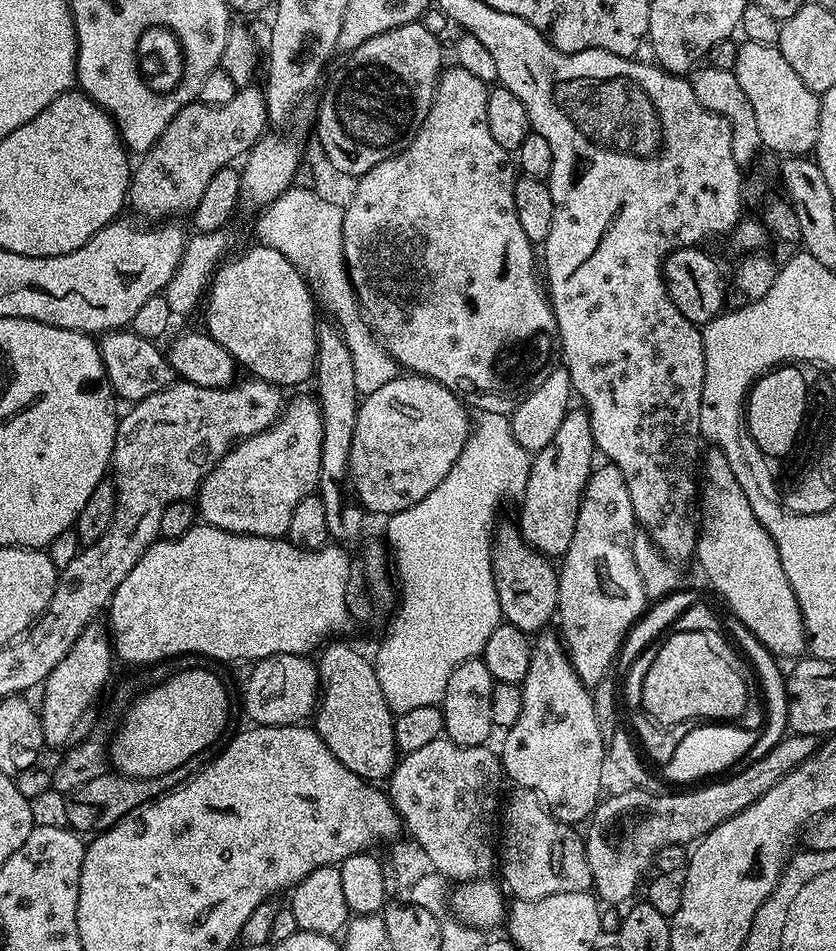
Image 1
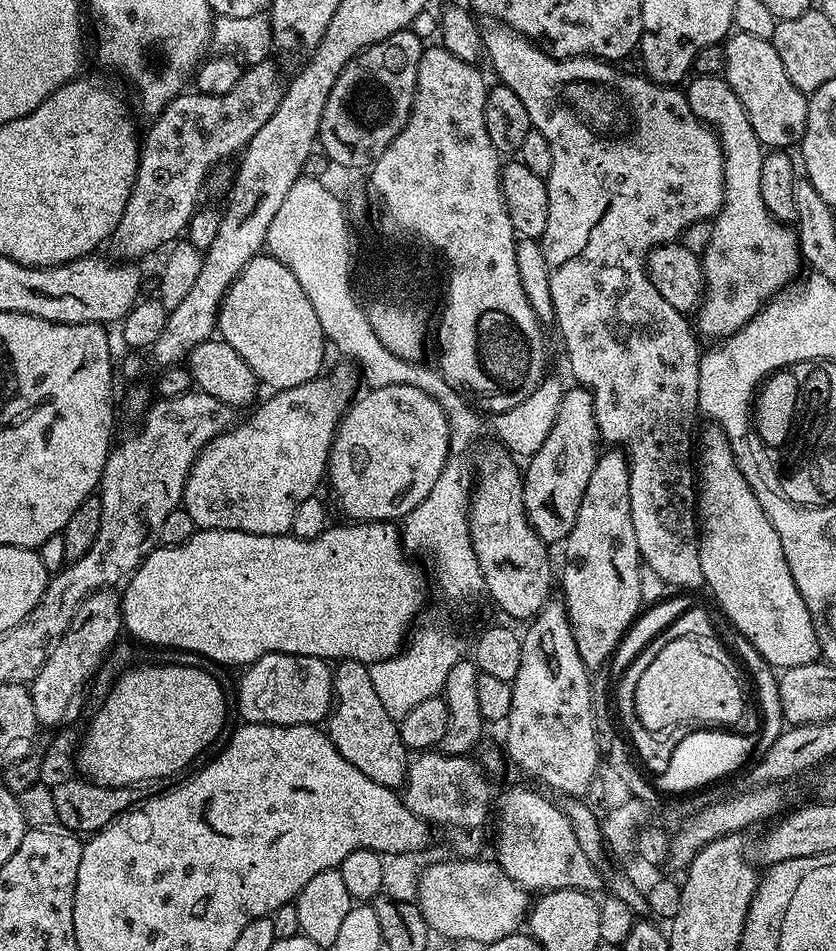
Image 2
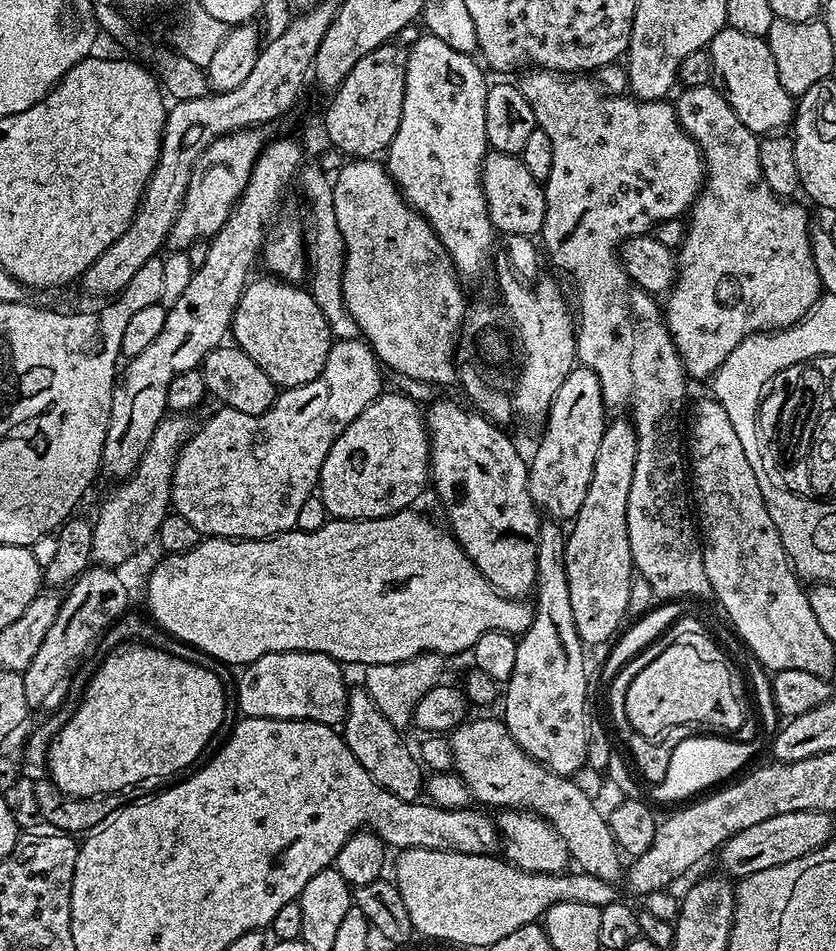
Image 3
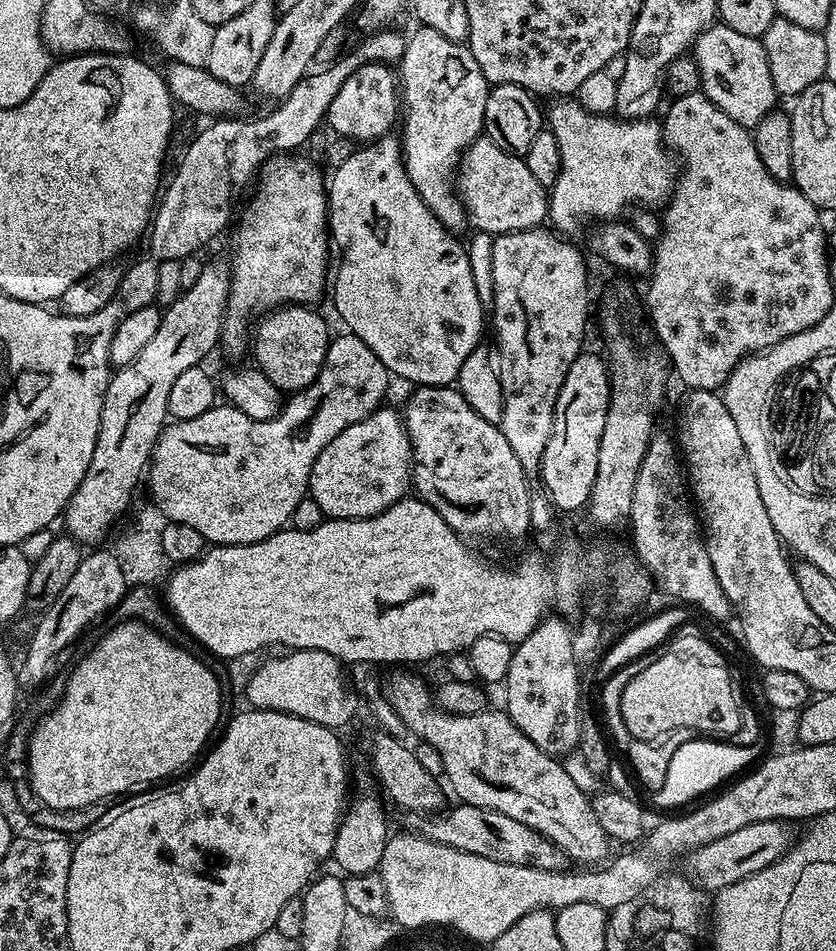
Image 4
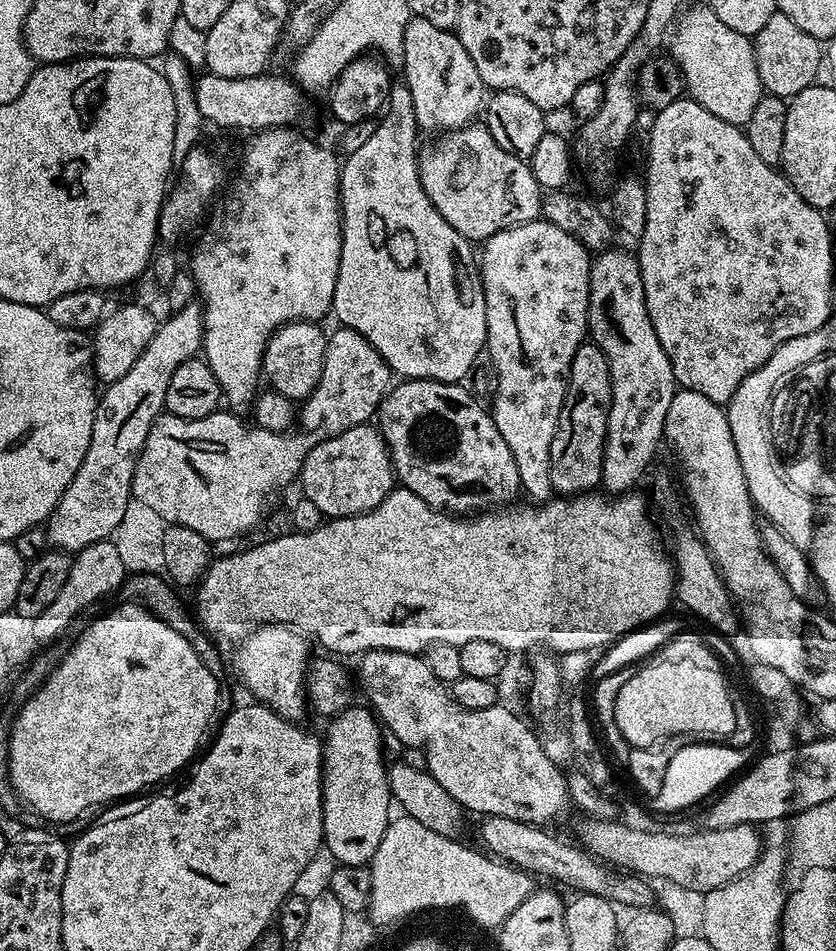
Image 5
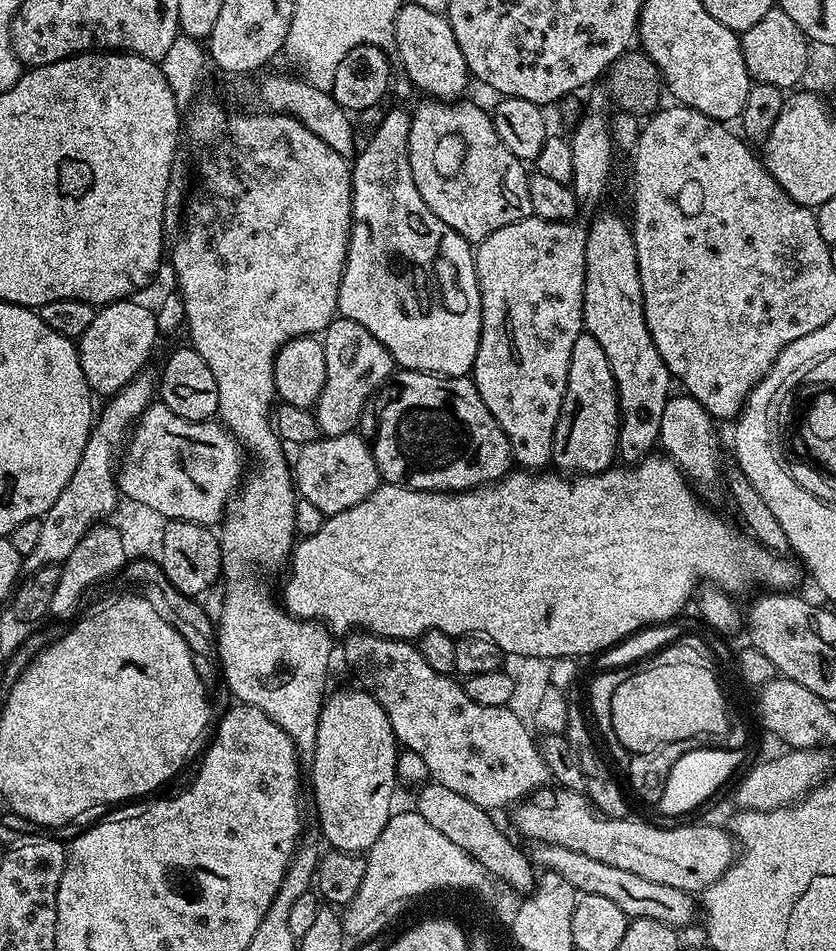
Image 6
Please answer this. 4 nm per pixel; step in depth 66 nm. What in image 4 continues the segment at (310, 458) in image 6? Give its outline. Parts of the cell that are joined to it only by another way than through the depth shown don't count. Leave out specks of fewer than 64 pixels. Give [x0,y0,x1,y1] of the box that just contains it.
[308,406,412,520]

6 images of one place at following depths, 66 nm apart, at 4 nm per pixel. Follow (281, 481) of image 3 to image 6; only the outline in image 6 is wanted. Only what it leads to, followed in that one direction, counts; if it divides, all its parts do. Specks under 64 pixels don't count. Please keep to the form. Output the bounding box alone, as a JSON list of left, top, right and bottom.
[116,319,394,526]

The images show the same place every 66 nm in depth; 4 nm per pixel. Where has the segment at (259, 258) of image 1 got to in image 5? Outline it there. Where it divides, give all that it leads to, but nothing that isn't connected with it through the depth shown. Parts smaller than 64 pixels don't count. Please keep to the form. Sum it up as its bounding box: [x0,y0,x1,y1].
[262,320,328,402]

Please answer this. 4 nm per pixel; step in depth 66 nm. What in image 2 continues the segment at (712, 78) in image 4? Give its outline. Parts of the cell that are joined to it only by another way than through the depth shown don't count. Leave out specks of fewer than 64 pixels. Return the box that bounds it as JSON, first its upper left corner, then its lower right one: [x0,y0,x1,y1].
[723,31,808,150]

